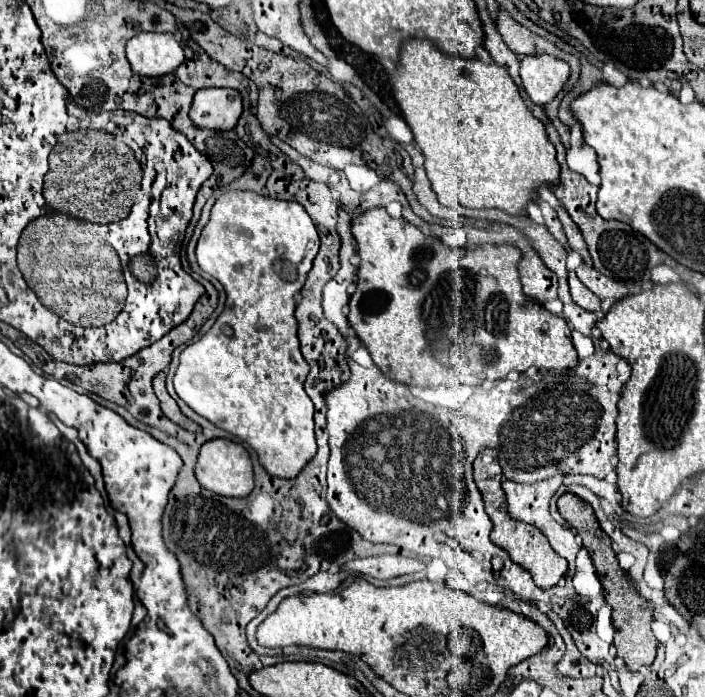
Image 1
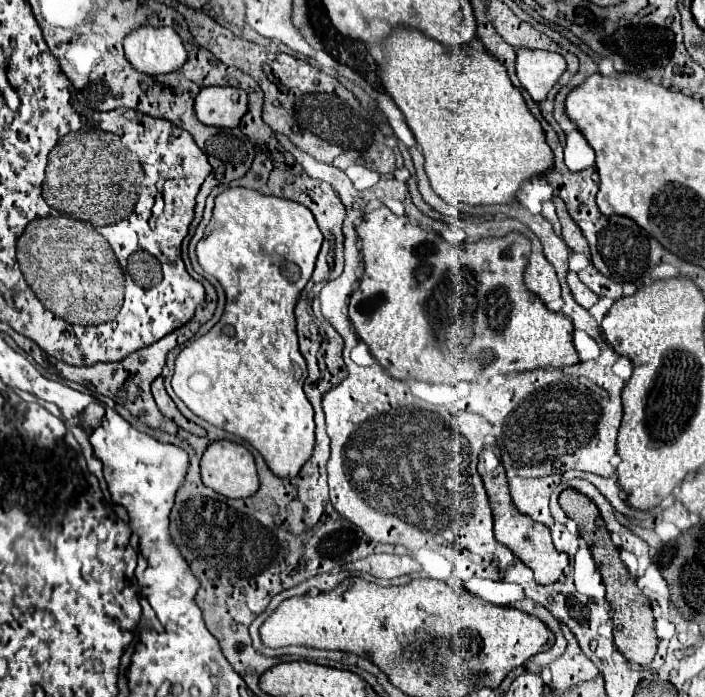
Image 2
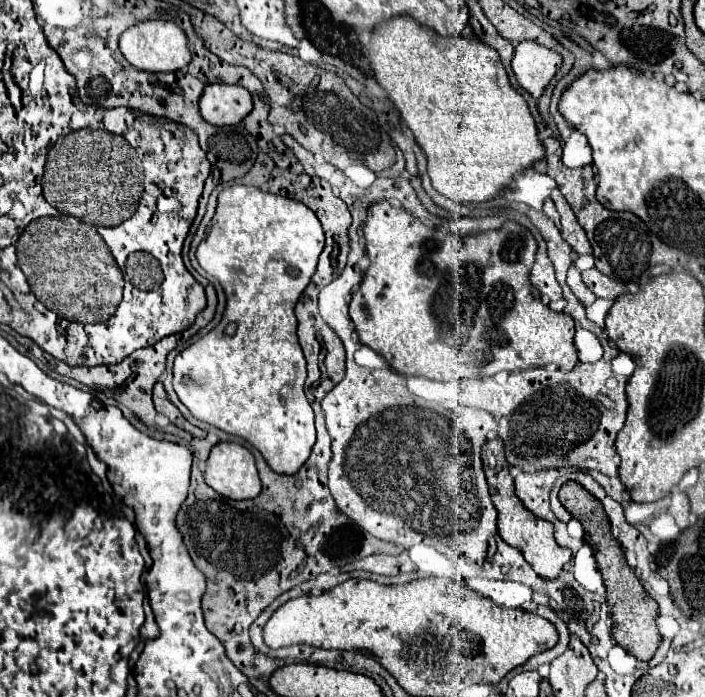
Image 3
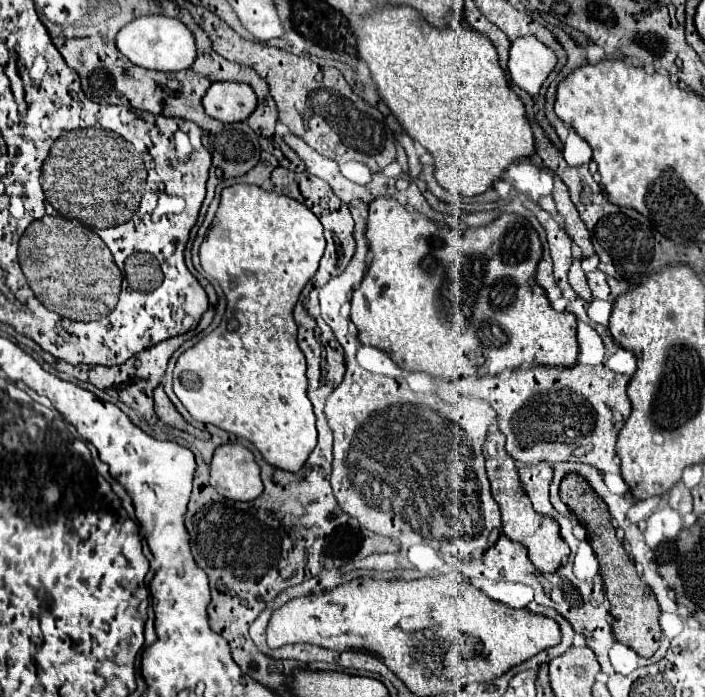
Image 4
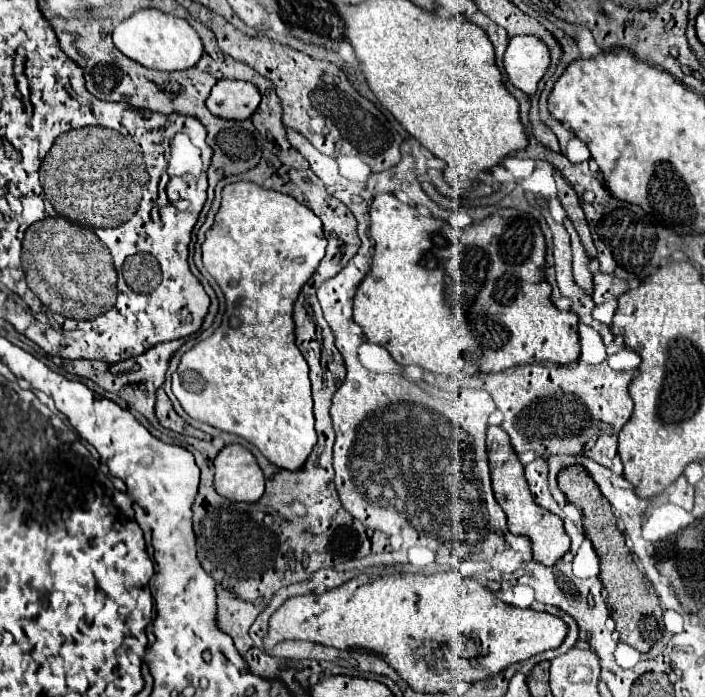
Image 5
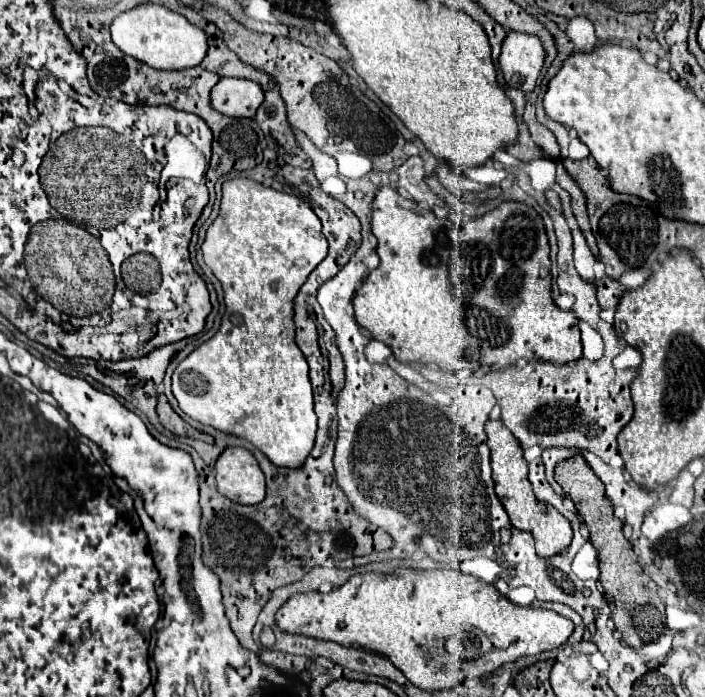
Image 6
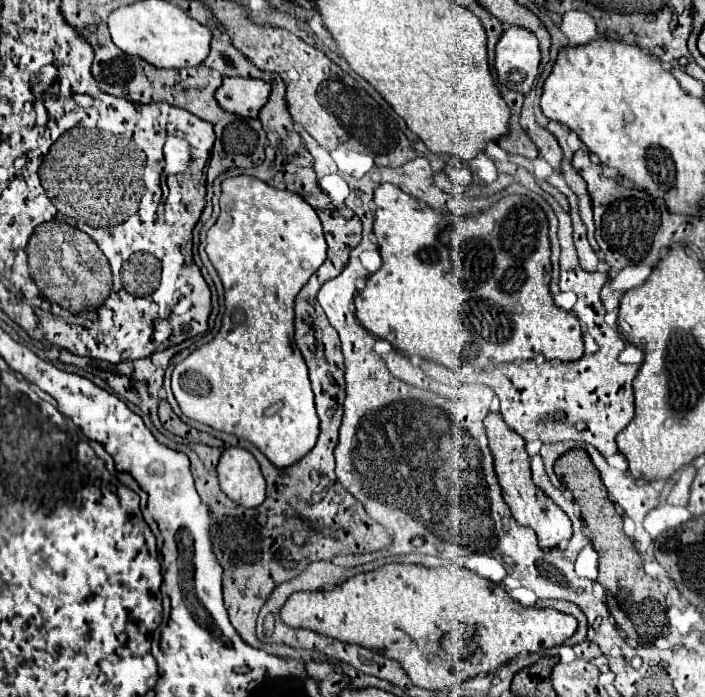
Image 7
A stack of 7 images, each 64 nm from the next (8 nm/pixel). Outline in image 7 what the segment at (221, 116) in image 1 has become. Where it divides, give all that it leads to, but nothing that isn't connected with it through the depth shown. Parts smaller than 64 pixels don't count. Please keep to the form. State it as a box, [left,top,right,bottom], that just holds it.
[216,78,272,118]

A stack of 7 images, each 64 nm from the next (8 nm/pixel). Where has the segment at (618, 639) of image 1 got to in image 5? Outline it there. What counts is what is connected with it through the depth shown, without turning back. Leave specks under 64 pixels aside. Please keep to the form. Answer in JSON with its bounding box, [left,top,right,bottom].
[558,464,664,652]

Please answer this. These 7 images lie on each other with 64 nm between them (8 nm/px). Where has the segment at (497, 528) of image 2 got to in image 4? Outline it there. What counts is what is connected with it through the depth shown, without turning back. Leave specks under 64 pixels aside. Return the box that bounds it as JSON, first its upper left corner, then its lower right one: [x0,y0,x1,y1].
[486,448,570,572]

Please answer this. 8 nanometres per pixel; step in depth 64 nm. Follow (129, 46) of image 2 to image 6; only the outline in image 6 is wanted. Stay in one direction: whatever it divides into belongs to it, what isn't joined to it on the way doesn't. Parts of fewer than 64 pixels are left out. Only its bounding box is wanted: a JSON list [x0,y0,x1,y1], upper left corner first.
[110,2,208,70]

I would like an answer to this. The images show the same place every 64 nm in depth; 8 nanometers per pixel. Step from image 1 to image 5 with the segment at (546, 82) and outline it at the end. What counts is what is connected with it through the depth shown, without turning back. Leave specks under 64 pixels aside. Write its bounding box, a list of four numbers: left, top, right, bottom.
[504,36,550,94]

